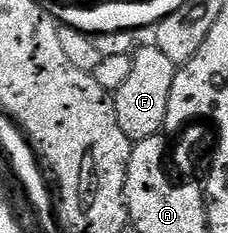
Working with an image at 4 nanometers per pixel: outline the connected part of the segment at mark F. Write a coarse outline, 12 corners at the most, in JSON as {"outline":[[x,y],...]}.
{"outline":[[155,44],[134,49],[113,95],[136,144],[165,130],[179,66]]}

